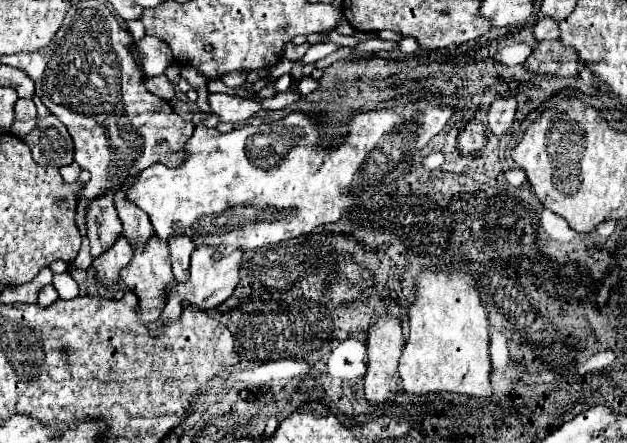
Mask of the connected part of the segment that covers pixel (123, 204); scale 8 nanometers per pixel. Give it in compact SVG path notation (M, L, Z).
M135 177L117 189L113 199L115 199L115 209L119 213L119 219L123 223L123 233L129 239L129 243L137 249L145 245L149 235L153 235L153 227L151 227L149 215L143 209L139 209L133 201L127 199L127 191L133 183L135 183Z

